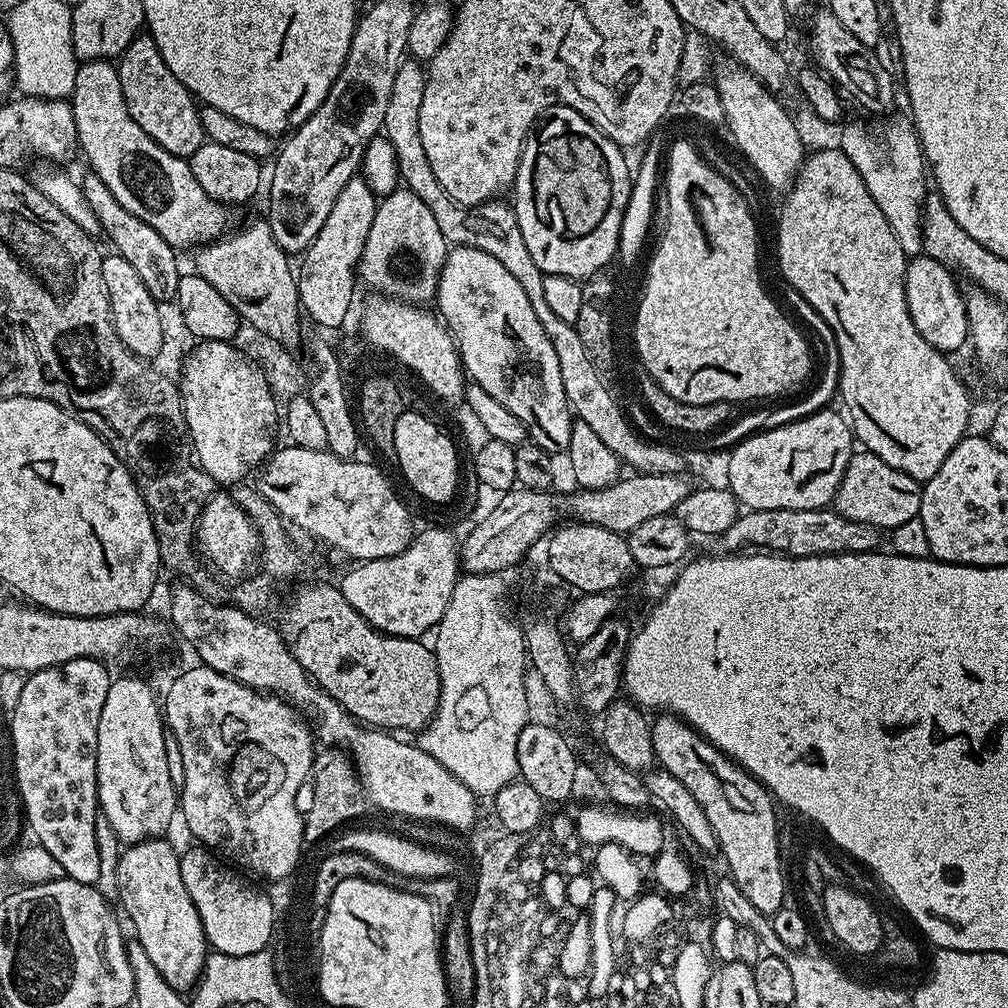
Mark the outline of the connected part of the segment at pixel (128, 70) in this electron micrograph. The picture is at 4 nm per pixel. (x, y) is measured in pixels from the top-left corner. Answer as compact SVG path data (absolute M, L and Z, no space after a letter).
M141 34L130 42L130 46L126 46L118 58L118 71L130 118L134 118L134 122L138 122L138 126L142 126L148 137L162 146L162 150L191 158L206 143L196 97L182 86L182 82L178 82L178 78L174 78L174 74L170 74L170 66L166 66L151 36Z

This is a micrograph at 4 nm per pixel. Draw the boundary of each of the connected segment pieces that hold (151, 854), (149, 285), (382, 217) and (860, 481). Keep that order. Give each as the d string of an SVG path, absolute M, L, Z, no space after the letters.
M157 838L129 844L120 853L118 862L119 903L124 904L132 919L131 931L142 942L150 962L158 966L158 974L181 994L195 989L210 945L201 918L190 894L186 892L179 869L180 857L168 838Z
M89 171L87 175L88 177L82 180L84 197L90 210L94 210L94 218L98 218L103 235L108 235L109 242L116 247L113 248L115 255L126 258L126 262L134 266L138 278L142 278L146 290L150 290L157 302L175 301L178 282L182 275L182 269L176 265L177 249L170 247L166 238L162 238L162 234L154 230L154 226L146 226L142 218L130 214L130 210L126 210L126 206L122 206L122 202L118 202L118 198L110 194L110 186L106 186L106 182L102 182L102 178L98 178L96 172Z
M397 187L376 205L374 226L370 226L366 246L360 255L359 283L391 300L402 300L413 306L427 305L435 301L436 287L449 251L448 241L442 230L438 230L438 221L422 203L422 198L406 187Z
M867 450L857 451L846 466L846 474L836 491L834 511L850 522L866 522L881 530L900 528L917 519L920 514L921 481L894 470L882 458Z

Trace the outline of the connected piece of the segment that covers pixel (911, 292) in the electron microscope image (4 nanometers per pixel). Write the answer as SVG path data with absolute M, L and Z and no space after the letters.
M925 254L911 257L904 275L906 306L910 310L910 318L914 318L914 326L918 326L918 334L945 354L953 354L970 340L964 296L952 275L946 265Z

